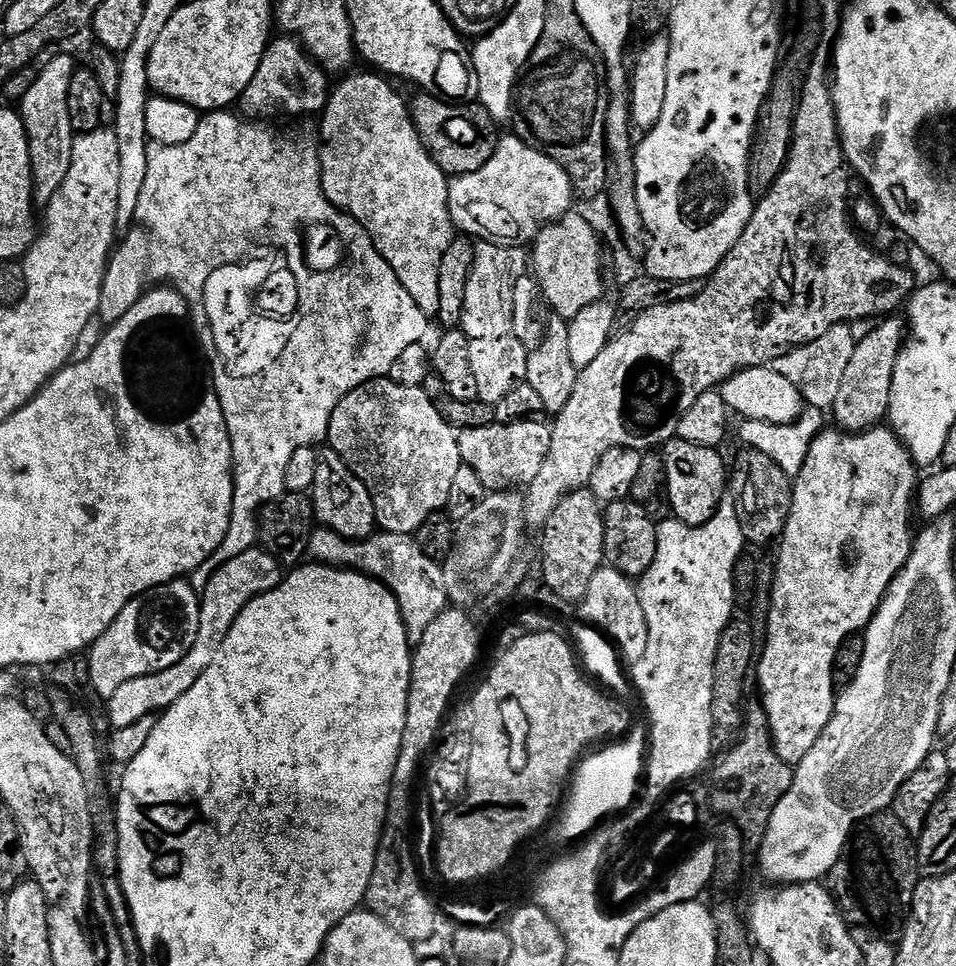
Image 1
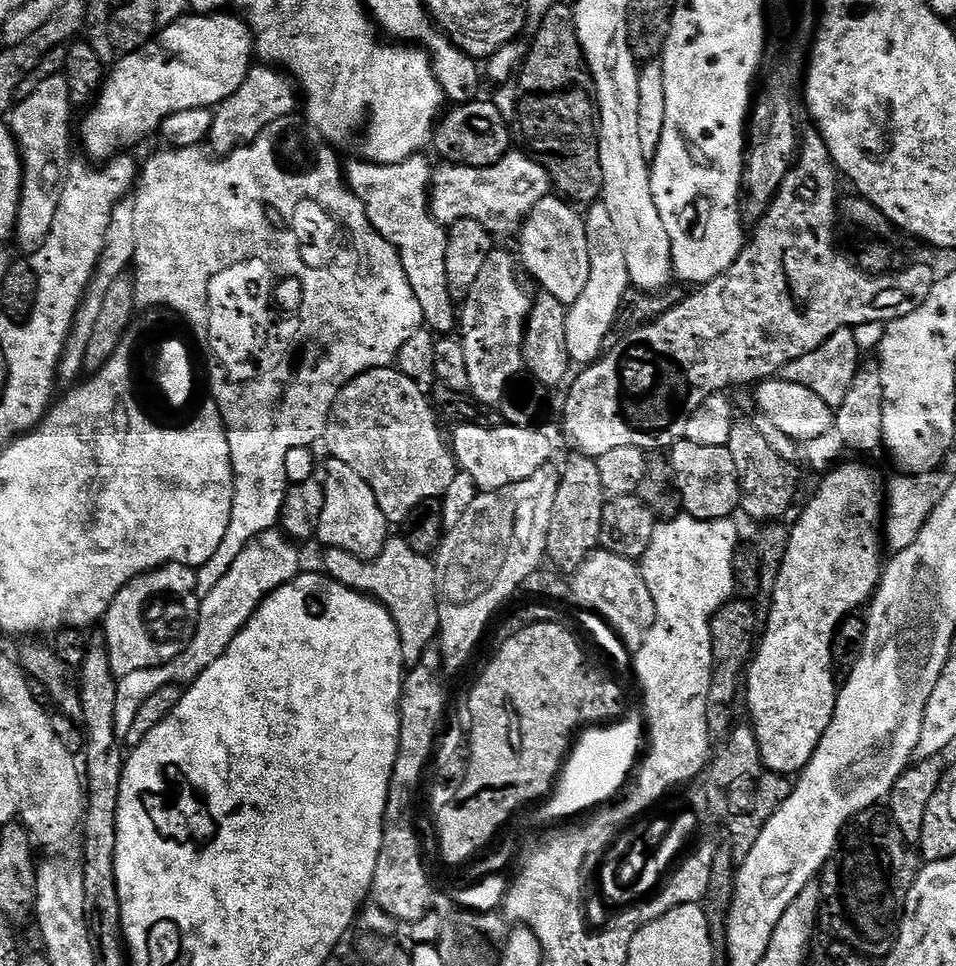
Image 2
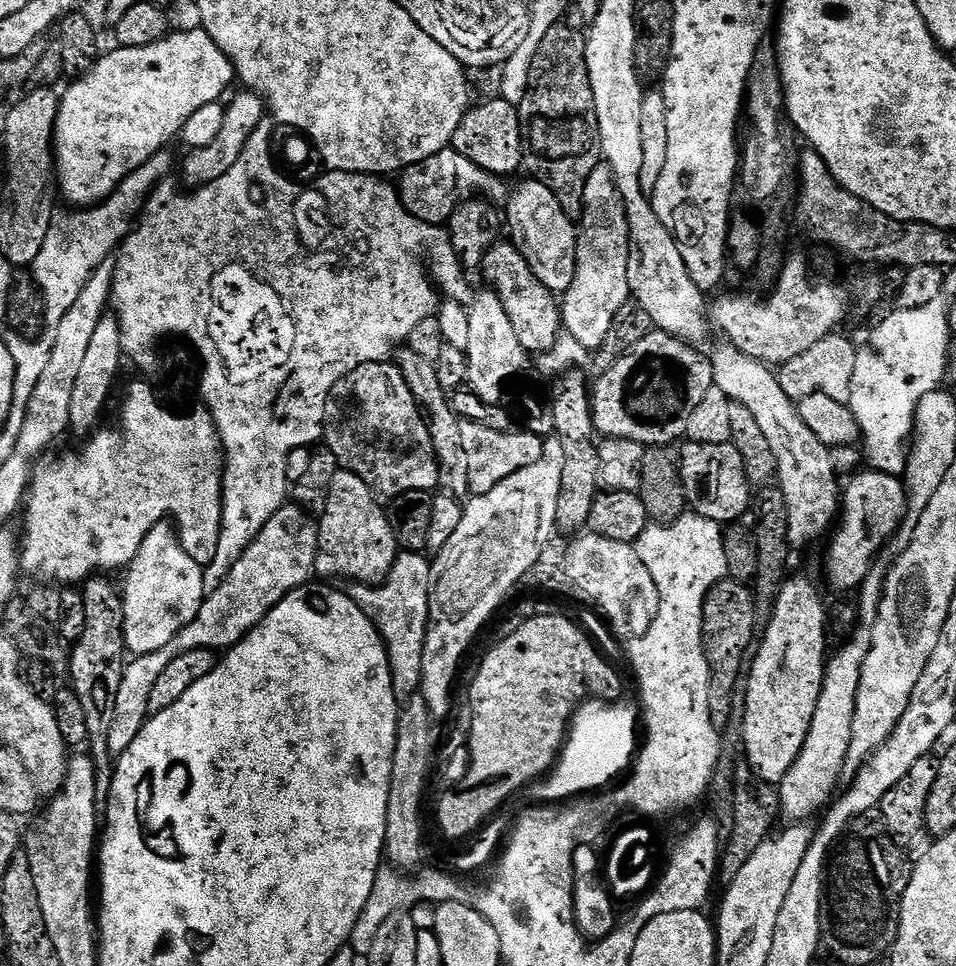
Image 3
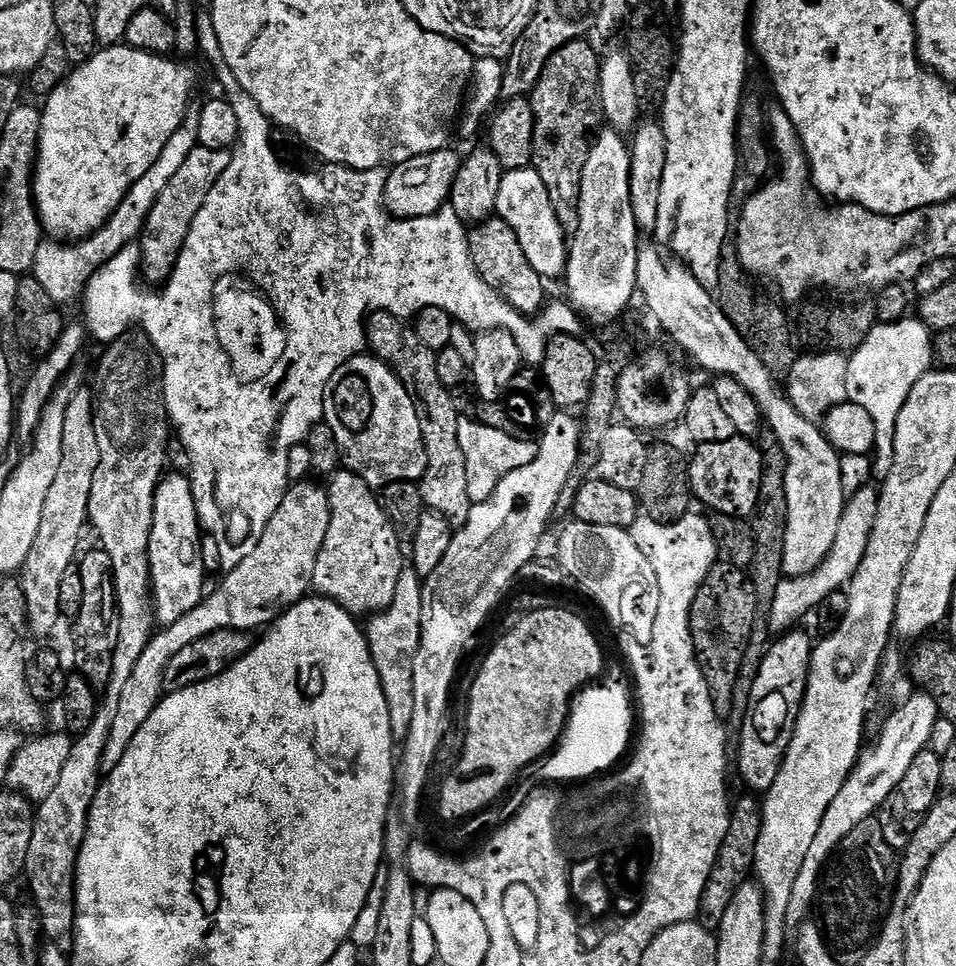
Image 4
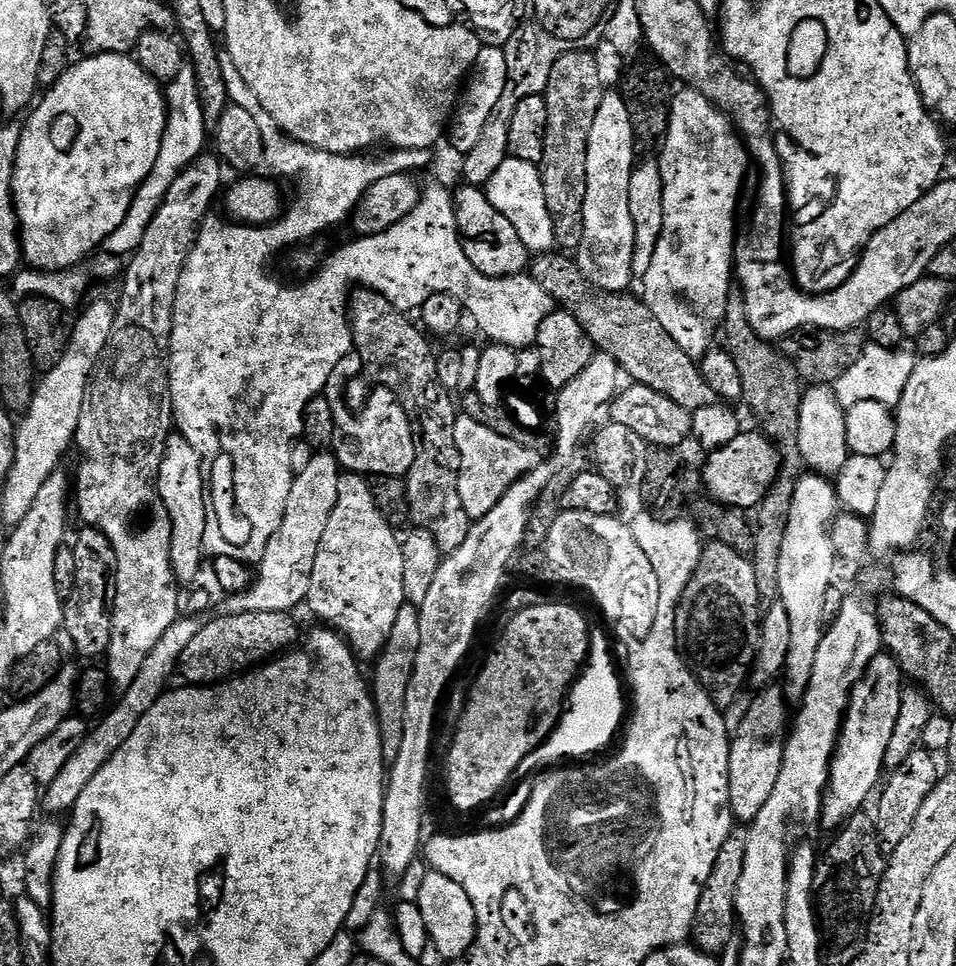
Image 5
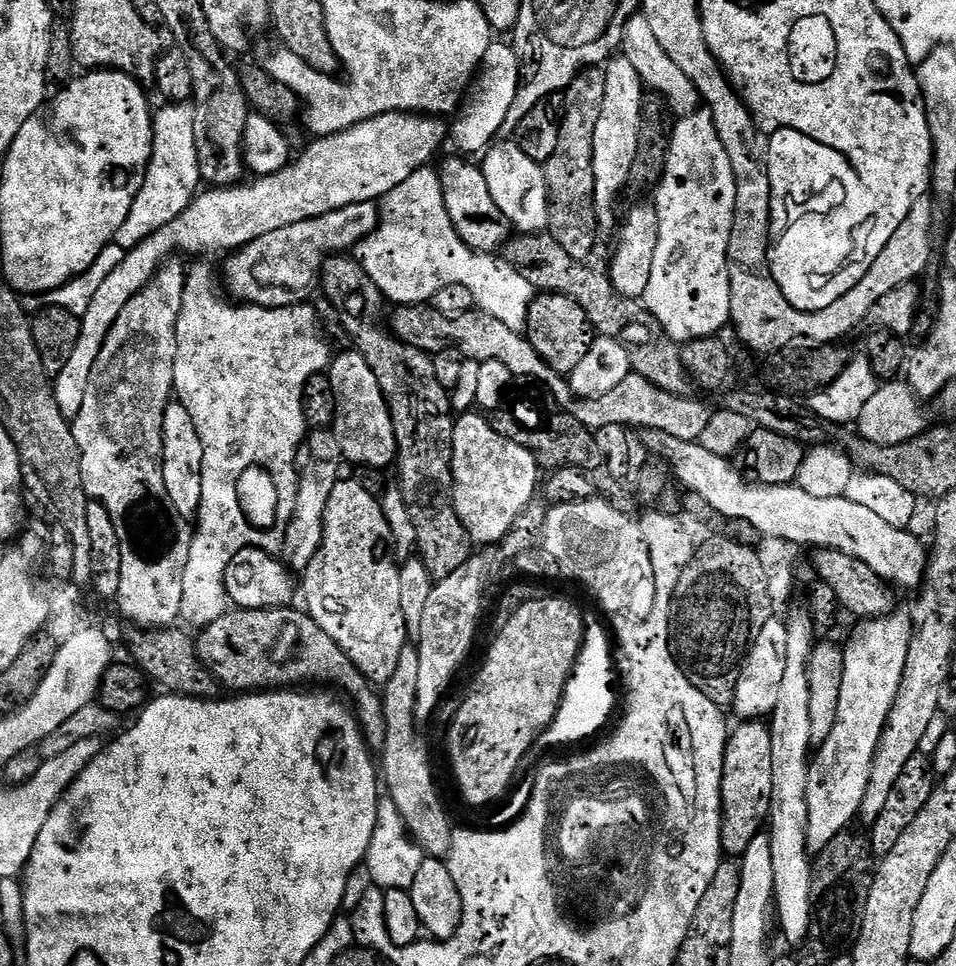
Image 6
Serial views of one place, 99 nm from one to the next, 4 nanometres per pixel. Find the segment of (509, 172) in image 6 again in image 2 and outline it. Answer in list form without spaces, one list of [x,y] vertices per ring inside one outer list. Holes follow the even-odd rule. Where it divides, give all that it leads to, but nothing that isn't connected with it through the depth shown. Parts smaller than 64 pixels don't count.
[[[546,195],[542,198],[542,202],[538,202],[538,206],[534,206],[534,210],[530,210],[530,214],[524,219],[524,227],[520,229],[518,239],[520,239],[521,260],[519,263],[522,268],[522,263],[524,263],[525,270],[540,283],[539,287],[543,291],[554,294],[554,298],[558,298],[558,302],[571,306],[578,298],[578,294],[582,294],[582,290],[586,288],[586,278],[590,276],[590,260],[583,215],[569,201],[559,195]]]

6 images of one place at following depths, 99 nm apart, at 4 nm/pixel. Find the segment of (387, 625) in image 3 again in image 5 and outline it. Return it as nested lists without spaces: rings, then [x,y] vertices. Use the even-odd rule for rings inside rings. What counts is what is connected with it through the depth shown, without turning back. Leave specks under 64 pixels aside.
[[[406,602],[402,606],[402,610],[398,610],[398,622],[394,622],[394,630],[390,632],[390,638],[386,642],[384,651],[374,661],[376,669],[373,670],[372,676],[370,672],[372,702],[376,706],[376,721],[380,727],[382,750],[385,761],[388,762],[398,758],[398,752],[402,750],[402,734],[406,730],[406,690],[410,686],[410,678],[414,674],[414,662],[418,658],[418,646],[422,646],[419,611],[417,605]]]

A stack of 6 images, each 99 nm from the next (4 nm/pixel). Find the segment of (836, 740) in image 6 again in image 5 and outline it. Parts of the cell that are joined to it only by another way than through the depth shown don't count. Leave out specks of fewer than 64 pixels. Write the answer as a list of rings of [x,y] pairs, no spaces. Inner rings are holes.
[[[881,654],[870,662],[864,677],[852,691],[844,725],[840,727],[840,741],[836,743],[836,752],[828,771],[830,783],[824,793],[824,806],[820,809],[821,825],[825,824],[831,830],[839,829],[844,821],[851,820],[853,814],[865,807],[868,795],[877,791],[886,772],[886,746],[890,746],[890,737],[894,735],[900,713],[900,699],[906,691],[905,685],[900,685],[900,680],[902,673],[896,657]]]

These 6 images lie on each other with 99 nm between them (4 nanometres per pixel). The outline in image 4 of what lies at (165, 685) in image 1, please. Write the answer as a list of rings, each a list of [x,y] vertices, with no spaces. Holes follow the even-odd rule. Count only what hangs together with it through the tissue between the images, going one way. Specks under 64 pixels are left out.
[[[296,482],[289,487],[288,493],[282,498],[282,506],[274,510],[274,518],[262,530],[262,538],[258,538],[258,546],[249,556],[240,556],[237,564],[228,572],[228,577],[209,591],[201,600],[200,604],[190,614],[178,618],[178,622],[161,627],[153,635],[152,640],[142,650],[142,658],[138,658],[138,664],[134,666],[134,672],[126,681],[126,687],[122,690],[122,698],[118,698],[118,714],[114,717],[114,726],[110,738],[106,742],[106,750],[102,754],[100,762],[101,773],[107,774],[122,762],[122,754],[130,750],[130,742],[134,742],[134,734],[142,730],[146,718],[160,703],[164,692],[164,671],[170,666],[170,658],[178,654],[178,650],[190,646],[190,642],[198,642],[198,638],[206,638],[206,634],[214,634],[218,630],[238,630],[239,632],[251,633],[252,628],[263,629],[271,625],[272,621],[284,613],[290,606],[309,595],[314,578],[314,566],[318,566],[318,554],[322,550],[322,542],[326,542],[326,530],[330,530],[330,518],[332,507],[328,501],[328,489],[323,483],[312,484],[313,482]]]

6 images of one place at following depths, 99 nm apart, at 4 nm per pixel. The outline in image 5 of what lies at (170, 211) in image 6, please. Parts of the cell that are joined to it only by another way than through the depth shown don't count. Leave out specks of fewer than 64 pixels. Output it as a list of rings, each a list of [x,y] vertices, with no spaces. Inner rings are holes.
[[[186,62],[178,78],[167,84],[164,88],[164,99],[168,101],[168,125],[162,138],[162,150],[158,150],[158,162],[154,162],[154,170],[150,170],[146,182],[142,182],[142,186],[136,192],[134,202],[122,226],[118,226],[118,230],[114,230],[114,234],[106,238],[106,242],[102,245],[103,250],[93,253],[83,263],[74,267],[58,272],[41,272],[40,269],[33,268],[21,269],[10,282],[11,293],[17,299],[30,296],[46,297],[58,302],[64,308],[76,310],[83,305],[82,300],[92,281],[114,277],[117,279],[123,273],[123,259],[120,260],[116,256],[128,258],[138,250],[142,242],[142,234],[146,234],[146,226],[150,226],[154,214],[158,214],[166,198],[166,192],[170,190],[170,186],[174,186],[174,178],[178,178],[178,174],[182,174],[182,170],[186,170],[198,157],[205,155],[204,143],[207,140],[209,143],[210,140],[210,125],[204,117],[200,87],[192,63]]]

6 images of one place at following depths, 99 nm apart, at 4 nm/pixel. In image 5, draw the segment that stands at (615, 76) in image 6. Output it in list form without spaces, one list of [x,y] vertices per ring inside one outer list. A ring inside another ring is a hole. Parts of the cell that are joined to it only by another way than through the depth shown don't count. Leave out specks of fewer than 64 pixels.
[[[612,90],[605,91],[602,98],[602,106],[598,106],[598,115],[594,118],[594,126],[588,131],[588,153],[586,154],[586,202],[584,203],[584,237],[580,243],[579,248],[575,249],[574,259],[576,266],[579,268],[584,278],[595,288],[600,288],[603,292],[614,292],[617,294],[623,293],[634,283],[632,275],[632,262],[634,260],[634,218],[630,218],[630,174],[632,169],[638,163],[638,155],[636,156],[636,147],[638,141],[636,139],[636,132],[630,126],[630,110],[626,110],[626,102],[623,95],[619,91],[612,92]]]

